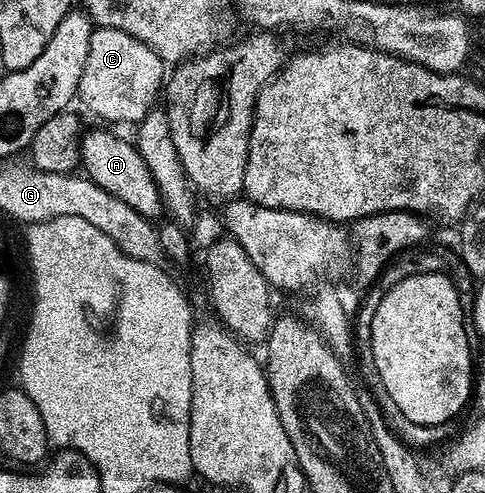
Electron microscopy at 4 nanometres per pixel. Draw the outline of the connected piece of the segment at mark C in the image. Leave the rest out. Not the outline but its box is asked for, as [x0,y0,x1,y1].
[77,28,164,126]

